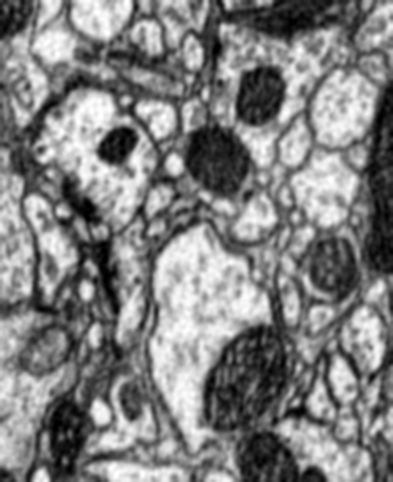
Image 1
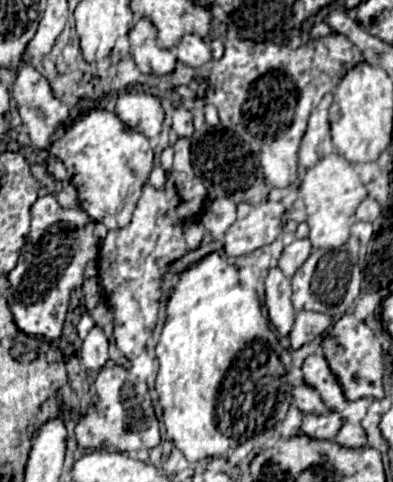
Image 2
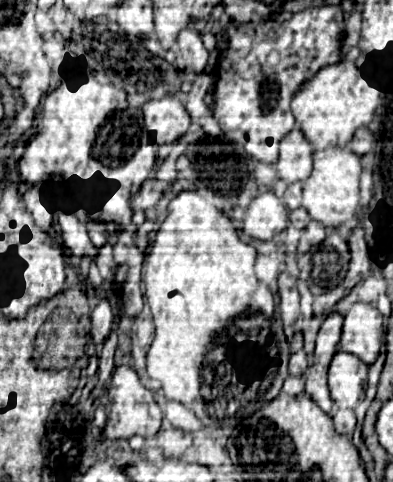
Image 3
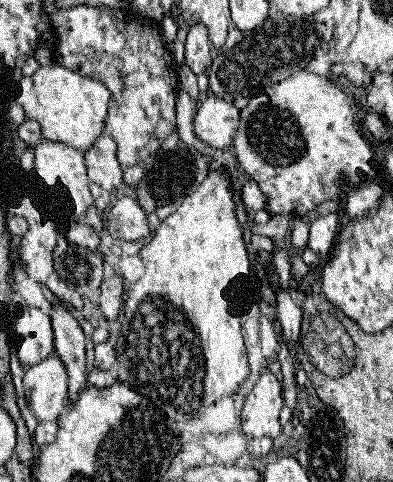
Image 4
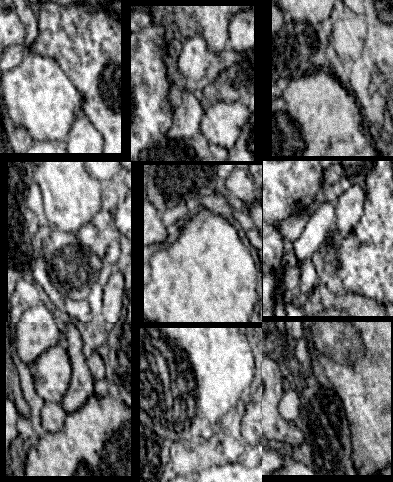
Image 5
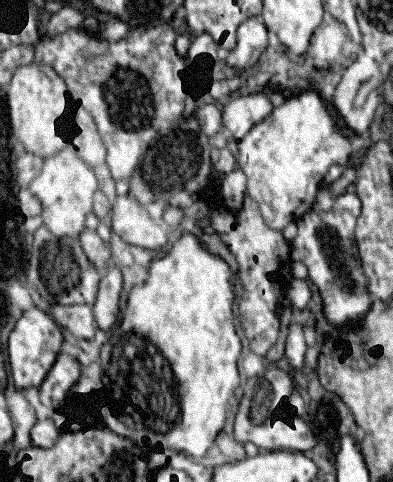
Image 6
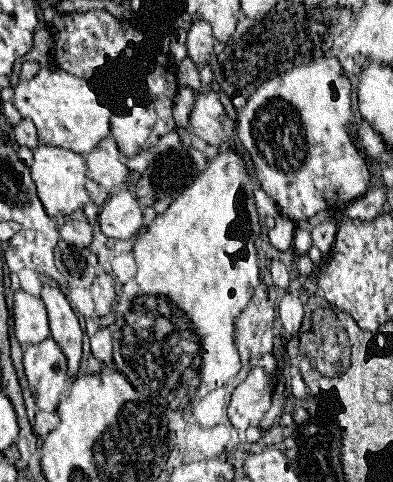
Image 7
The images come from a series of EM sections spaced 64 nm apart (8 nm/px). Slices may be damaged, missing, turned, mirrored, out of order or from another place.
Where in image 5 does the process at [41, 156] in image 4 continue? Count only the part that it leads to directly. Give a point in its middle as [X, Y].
[72, 197]

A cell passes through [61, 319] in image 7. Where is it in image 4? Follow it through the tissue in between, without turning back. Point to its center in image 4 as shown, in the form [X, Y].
[70, 343]

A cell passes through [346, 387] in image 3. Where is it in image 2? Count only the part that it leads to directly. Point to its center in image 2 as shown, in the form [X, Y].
[316, 375]

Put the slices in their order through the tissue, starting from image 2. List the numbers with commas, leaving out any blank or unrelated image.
2, 6, 1, 5, 3, 4, 7

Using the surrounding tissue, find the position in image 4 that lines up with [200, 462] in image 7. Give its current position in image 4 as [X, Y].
[215, 467]

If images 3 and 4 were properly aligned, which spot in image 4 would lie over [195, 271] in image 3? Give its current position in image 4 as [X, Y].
[200, 265]

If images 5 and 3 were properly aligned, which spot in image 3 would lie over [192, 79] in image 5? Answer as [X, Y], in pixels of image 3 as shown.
[192, 74]

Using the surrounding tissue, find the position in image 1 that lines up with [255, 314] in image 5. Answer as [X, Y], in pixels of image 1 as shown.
[147, 308]

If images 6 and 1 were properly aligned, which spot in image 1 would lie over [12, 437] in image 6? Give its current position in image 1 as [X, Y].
[380, 435]

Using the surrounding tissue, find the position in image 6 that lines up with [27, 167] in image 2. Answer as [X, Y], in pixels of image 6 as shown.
[365, 163]

